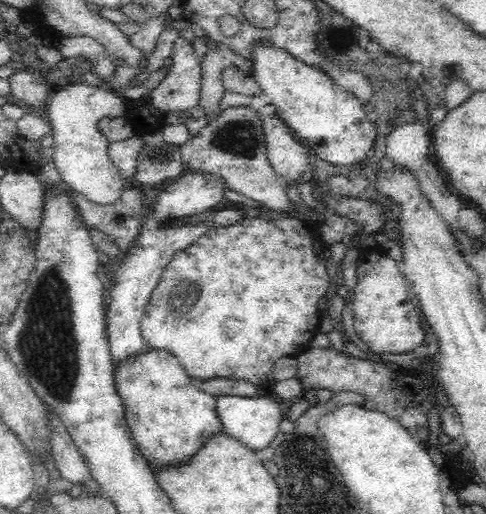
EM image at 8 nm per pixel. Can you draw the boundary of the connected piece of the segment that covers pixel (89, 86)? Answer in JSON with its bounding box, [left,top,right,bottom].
[49,82,131,204]

